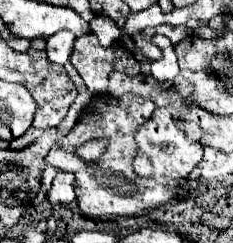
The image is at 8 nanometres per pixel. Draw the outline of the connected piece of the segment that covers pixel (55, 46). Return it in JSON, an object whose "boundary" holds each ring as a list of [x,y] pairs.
{"boundary":[[[61,30],[57,34],[53,34],[49,40],[46,40],[45,51],[51,62],[64,65],[73,50],[75,35],[67,30]]]}

